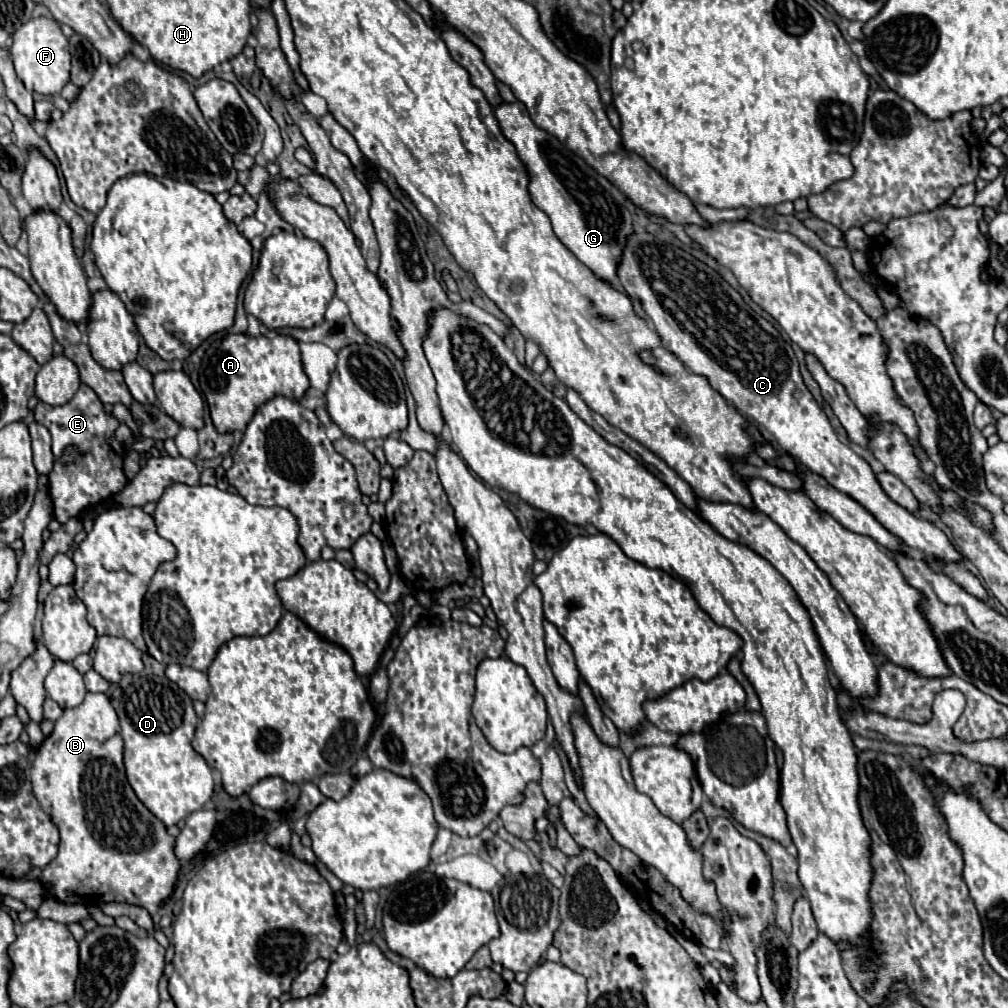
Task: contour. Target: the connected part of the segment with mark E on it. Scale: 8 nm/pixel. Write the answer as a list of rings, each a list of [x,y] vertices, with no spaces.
[[[81,384],[75,398],[63,406],[49,406],[39,402],[33,410],[35,420],[43,424],[53,436],[53,454],[63,456],[65,448],[73,446],[79,456],[73,464],[55,462],[49,474],[49,496],[53,500],[53,516],[59,524],[65,524],[69,518],[81,516],[83,510],[93,508],[95,504],[119,494],[127,484],[123,474],[123,456],[115,452],[115,430],[119,428],[119,420],[113,414],[107,414],[99,396],[87,386]]]

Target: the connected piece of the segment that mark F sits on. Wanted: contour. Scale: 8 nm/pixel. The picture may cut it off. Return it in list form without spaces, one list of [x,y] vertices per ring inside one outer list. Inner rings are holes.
[[[41,16],[23,24],[13,34],[11,58],[15,64],[15,72],[23,80],[27,90],[53,96],[53,94],[59,94],[63,86],[69,82],[69,70],[71,70],[69,40],[63,36],[59,24],[53,18]]]

